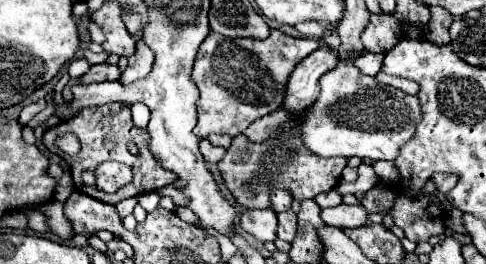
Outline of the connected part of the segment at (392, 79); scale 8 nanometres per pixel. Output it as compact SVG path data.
M380 72L380 74L376 74L376 78L382 80L384 84L390 84L390 86L402 90L402 92L408 92L408 94L418 94L418 90L420 90L420 86L416 82L406 80L406 78L400 78L400 76L388 76L388 74L382 74Z

